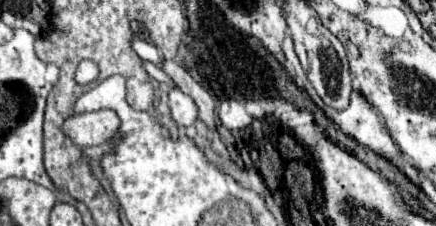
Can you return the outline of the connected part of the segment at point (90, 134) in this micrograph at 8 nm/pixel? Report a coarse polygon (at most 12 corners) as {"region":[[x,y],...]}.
{"region":[[114,110],[68,118],[64,132],[78,146],[100,146],[114,138]]}

